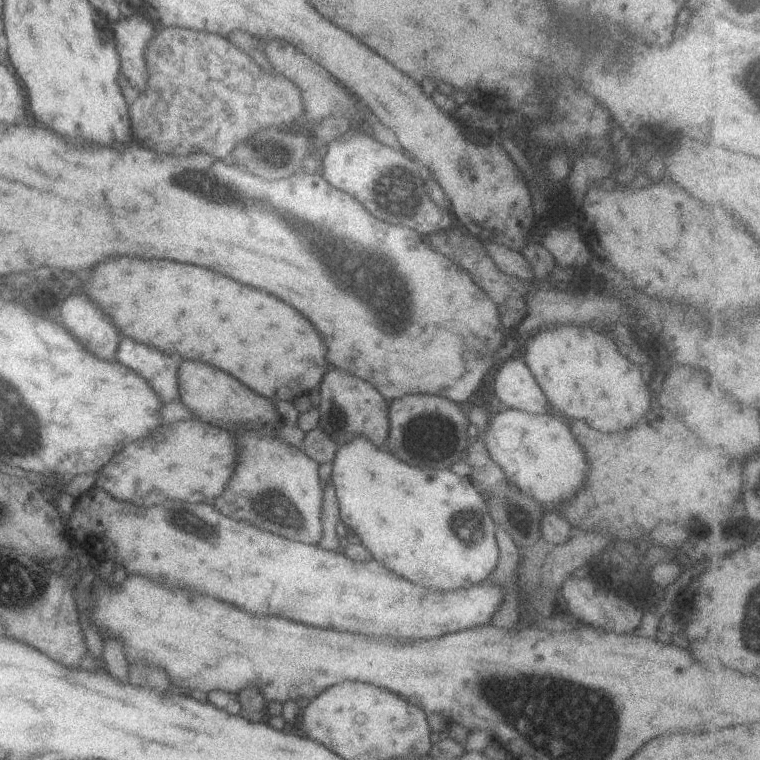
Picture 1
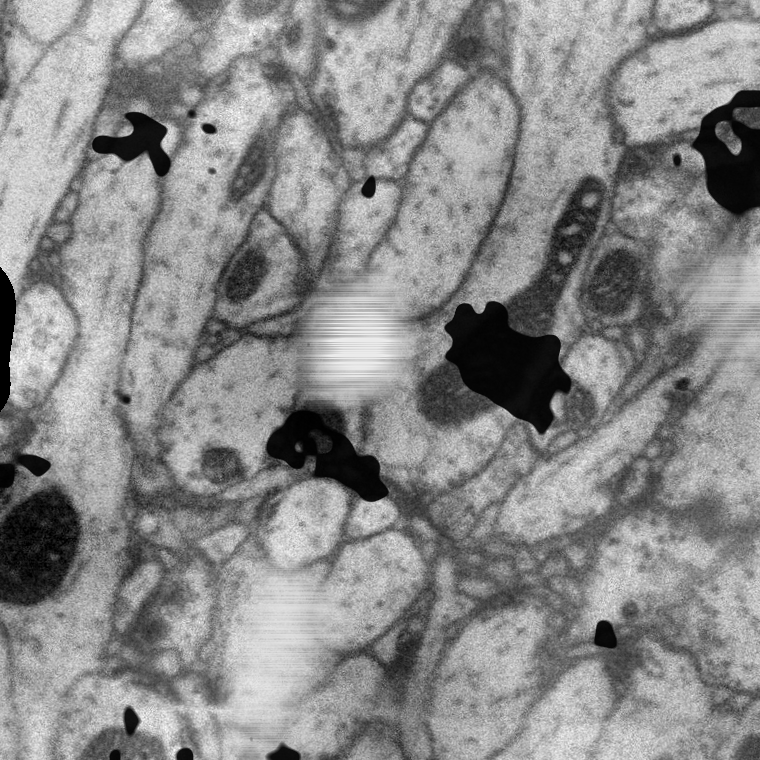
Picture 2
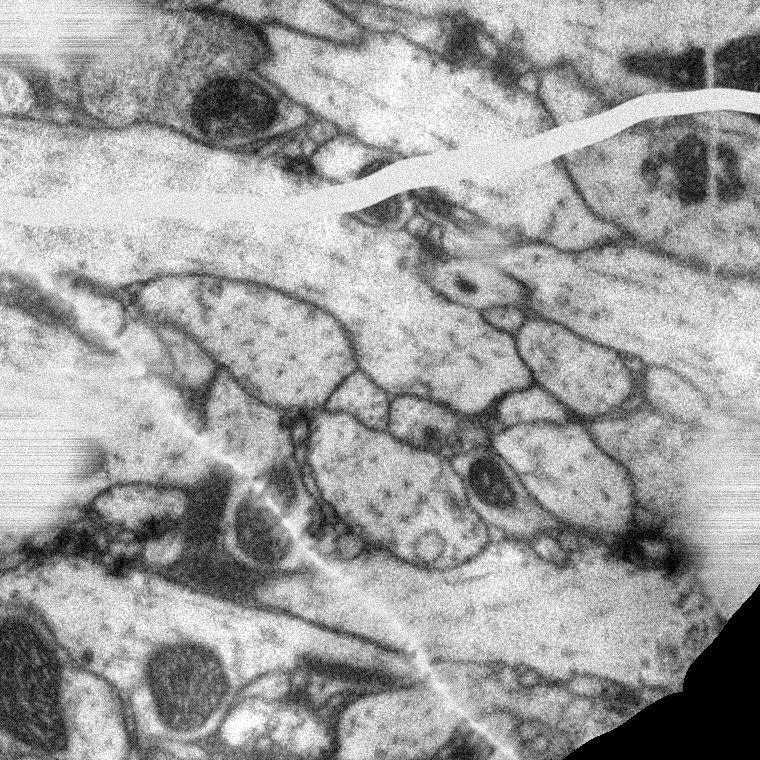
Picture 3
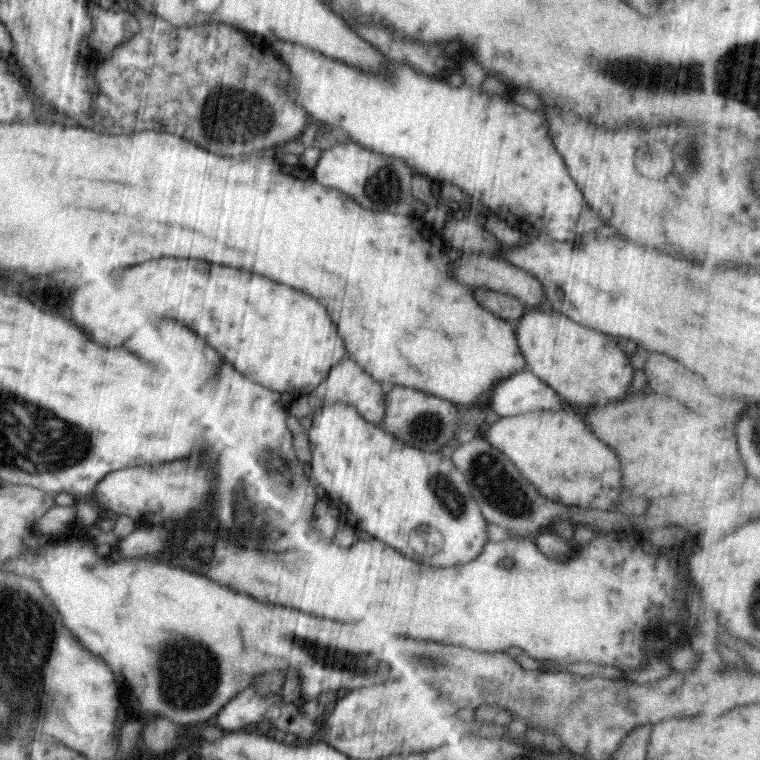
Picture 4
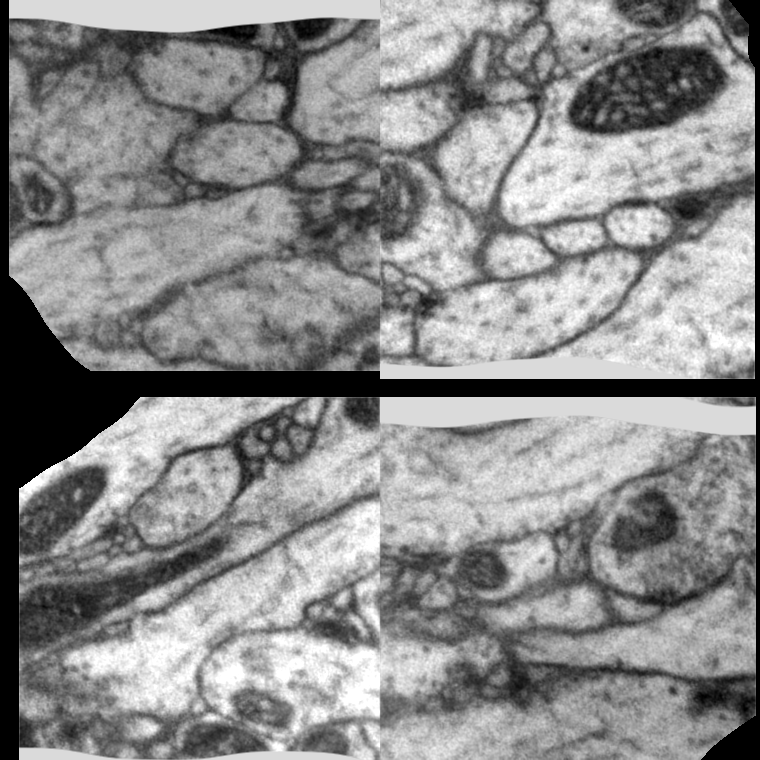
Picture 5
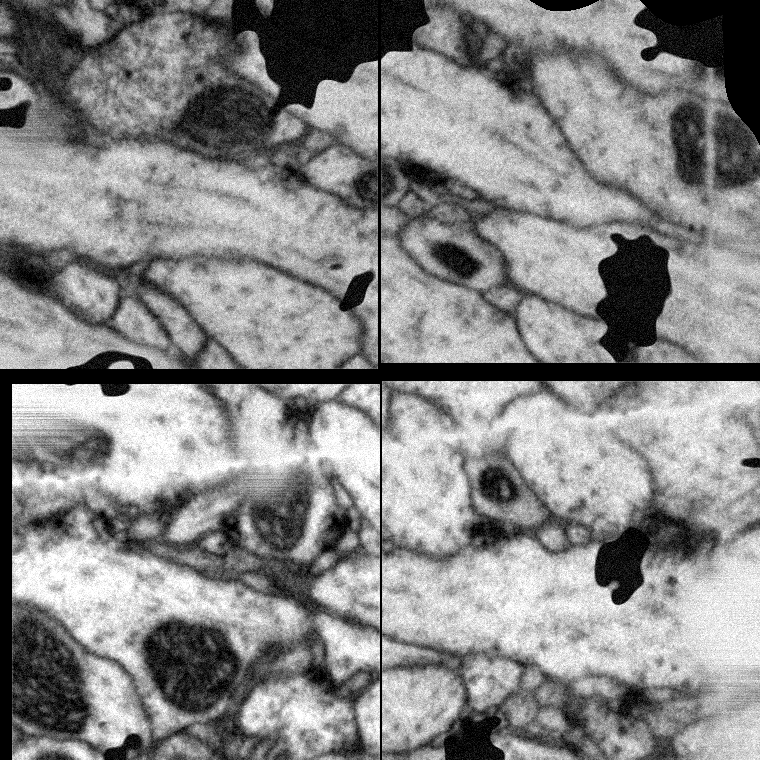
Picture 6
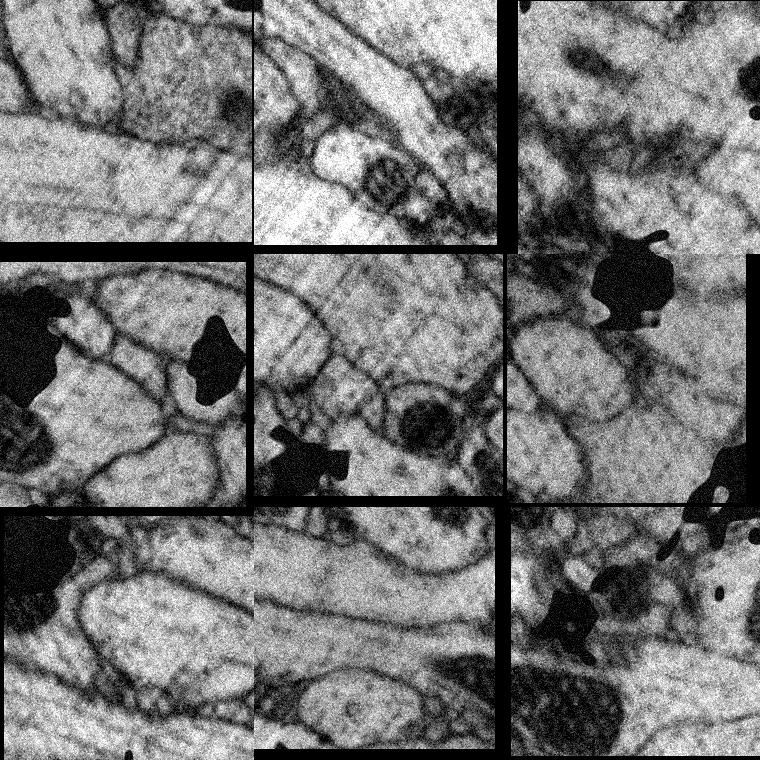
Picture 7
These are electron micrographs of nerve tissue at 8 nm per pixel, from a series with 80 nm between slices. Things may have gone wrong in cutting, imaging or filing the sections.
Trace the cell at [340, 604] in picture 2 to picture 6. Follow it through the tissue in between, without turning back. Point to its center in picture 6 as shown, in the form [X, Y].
[583, 353]

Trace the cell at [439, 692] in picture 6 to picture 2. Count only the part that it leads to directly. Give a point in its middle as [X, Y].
[27, 350]

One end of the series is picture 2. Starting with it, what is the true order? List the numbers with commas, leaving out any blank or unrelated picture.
2, 1, 7, 5, 4, 3, 6

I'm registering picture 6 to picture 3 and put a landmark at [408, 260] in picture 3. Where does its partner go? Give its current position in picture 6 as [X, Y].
[405, 235]

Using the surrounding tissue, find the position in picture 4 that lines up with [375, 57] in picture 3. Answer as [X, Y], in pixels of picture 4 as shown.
[375, 70]

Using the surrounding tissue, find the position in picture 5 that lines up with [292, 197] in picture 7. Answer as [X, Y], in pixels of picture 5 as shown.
[545, 501]

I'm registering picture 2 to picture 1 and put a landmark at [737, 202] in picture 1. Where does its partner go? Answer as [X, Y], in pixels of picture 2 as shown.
[545, 743]

